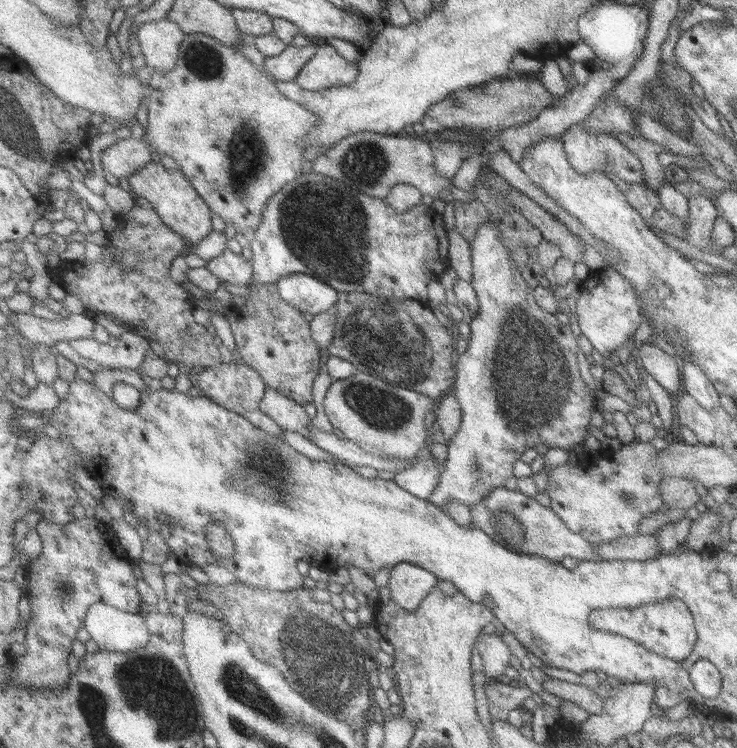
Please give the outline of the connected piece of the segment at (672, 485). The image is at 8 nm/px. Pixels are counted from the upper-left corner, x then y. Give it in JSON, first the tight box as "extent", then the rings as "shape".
{"extent":[657,476,699,509],"shape":[[[665,476],[657,483],[657,490],[659,490],[659,498],[663,500],[664,507],[687,509],[694,506],[699,499],[693,486],[694,483],[687,478]]]}

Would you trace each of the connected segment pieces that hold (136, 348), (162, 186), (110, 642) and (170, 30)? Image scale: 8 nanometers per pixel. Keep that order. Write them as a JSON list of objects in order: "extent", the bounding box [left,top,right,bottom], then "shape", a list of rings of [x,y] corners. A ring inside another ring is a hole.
[{"extent":[68,330,151,370],"shape":[[[133,330],[119,339],[115,348],[107,343],[101,343],[89,338],[68,342],[80,356],[88,358],[104,368],[135,370],[143,364],[145,354],[151,350],[151,341]]]},{"extent":[129,162,214,248],"shape":[[[151,162],[129,178],[130,192],[145,198],[153,204],[154,210],[173,231],[176,231],[191,248],[199,245],[214,231],[211,227],[212,210],[208,203],[197,194],[195,188],[179,169],[167,170],[162,163]]]},{"extent":[84,602,151,654],"shape":[[[103,602],[93,605],[89,610],[84,628],[100,651],[117,654],[147,647],[151,639],[143,615],[131,614]]]},{"extent":[138,18,187,76],"shape":[[[169,18],[145,22],[138,34],[146,63],[154,75],[162,76],[175,69],[180,60],[181,45],[187,36],[179,24]]]}]

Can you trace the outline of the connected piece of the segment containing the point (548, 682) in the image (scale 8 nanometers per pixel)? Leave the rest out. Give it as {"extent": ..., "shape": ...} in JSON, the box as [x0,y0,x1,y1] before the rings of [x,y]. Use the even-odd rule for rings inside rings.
{"extent":[541,676,603,713],"shape":[[[546,676],[544,682],[541,683],[541,687],[543,687],[545,692],[560,697],[565,703],[574,704],[585,713],[601,713],[603,701],[585,686],[561,682]]]}

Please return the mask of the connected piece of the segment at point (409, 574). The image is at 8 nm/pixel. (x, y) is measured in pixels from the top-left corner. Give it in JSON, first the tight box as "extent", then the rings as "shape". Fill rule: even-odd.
{"extent":[387,562,440,611],"shape":[[[404,562],[390,571],[387,586],[395,603],[404,610],[417,611],[439,581],[440,578],[425,567]]]}

